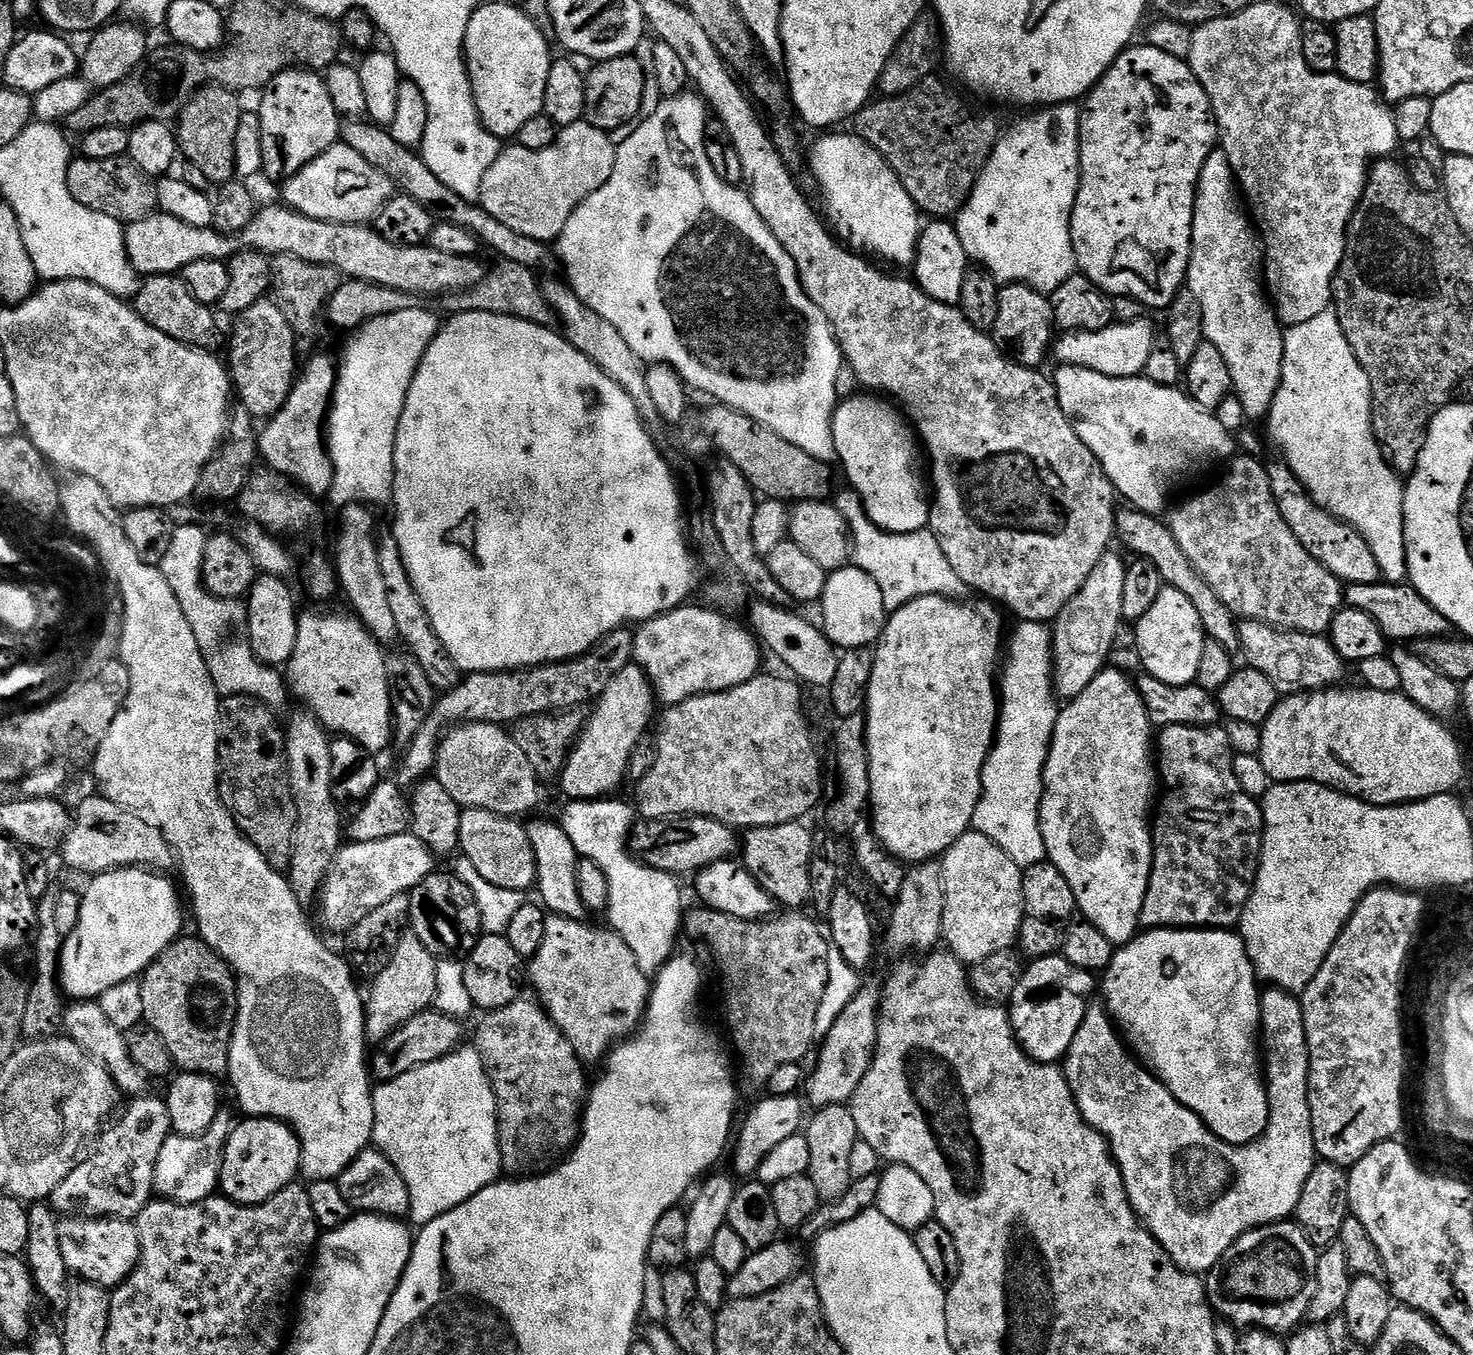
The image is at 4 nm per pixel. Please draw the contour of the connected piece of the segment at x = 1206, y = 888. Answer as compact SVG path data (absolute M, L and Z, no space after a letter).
M1170 726L1158 732L1158 780L1162 785L1162 795L1154 808L1152 820L1152 869L1146 898L1142 902L1140 927L1144 930L1154 928L1183 928L1185 930L1232 930L1239 925L1242 910L1256 885L1256 875L1260 869L1260 851L1264 845L1264 810L1257 797L1246 794L1234 778L1234 762L1227 730L1224 726Z

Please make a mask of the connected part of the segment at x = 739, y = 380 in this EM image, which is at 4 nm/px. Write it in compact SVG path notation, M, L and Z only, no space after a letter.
M698 94L688 95L661 99L661 104L652 113L649 111L627 133L629 136L624 141L616 144L614 170L610 170L606 186L594 190L594 194L590 194L586 202L576 207L558 237L558 260L562 268L564 264L564 272L568 275L566 283L574 290L574 294L578 294L578 298L582 298L582 302L586 302L586 306L590 306L590 310L594 310L594 314L598 314L606 322L610 322L610 326L617 328L618 334L626 338L630 350L634 350L634 354L645 365L670 365L689 389L697 388L698 391L712 396L708 398L715 403L724 404L754 418L754 422L774 430L778 438L786 438L790 446L798 446L798 450L804 450L806 454L810 454L810 458L818 458L823 464L831 465L836 460L832 415L836 413L838 403L835 383L842 365L840 344L836 341L832 324L826 318L826 314L822 314L822 310L818 310L818 306L814 306L814 302L810 302L810 298L802 290L796 273L796 263L792 261L790 254L782 250L778 238L770 234L766 222L758 218L758 210L754 210L748 193L743 187L722 182L722 178L714 174L714 166L710 166L710 158L706 158L704 145L704 131L710 119L710 109Z

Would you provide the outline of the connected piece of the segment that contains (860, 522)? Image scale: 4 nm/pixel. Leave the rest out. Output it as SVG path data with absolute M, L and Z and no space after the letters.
M845 490L840 497L838 496L835 497L834 503L836 509L844 515L848 523L848 531L852 538L851 559L854 561L855 567L860 568L866 574L870 574L870 578L874 578L874 582L878 582L878 586L882 590L884 605L890 614L900 609L903 604L909 604L910 601L923 596L960 598L963 597L962 594L965 595L966 589L962 578L958 578L958 574L954 574L950 562L946 562L946 554L942 554L942 546L938 546L938 538L931 530L911 532L910 534L884 532L866 514L864 503L861 502L860 497L855 492Z

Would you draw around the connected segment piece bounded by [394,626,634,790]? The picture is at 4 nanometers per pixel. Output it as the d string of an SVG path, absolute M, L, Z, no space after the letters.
M625 626L614 630L609 636L603 636L589 652L575 656L572 660L559 660L556 664L539 664L537 668L515 668L512 672L473 672L465 675L458 686L443 693L432 707L430 718L426 718L426 726L418 730L418 734L403 749L404 757L400 760L400 769L394 773L401 788L408 790L427 777L433 775L436 767L436 754L440 750L440 741L446 730L453 726L471 726L473 724L499 724L515 726L519 720L529 720L531 716L550 716L564 714L569 710L580 710L583 704L591 705L600 699L610 686L611 680L628 664L633 663L634 632Z

